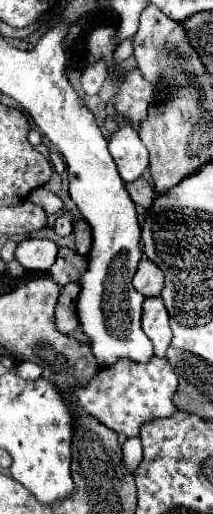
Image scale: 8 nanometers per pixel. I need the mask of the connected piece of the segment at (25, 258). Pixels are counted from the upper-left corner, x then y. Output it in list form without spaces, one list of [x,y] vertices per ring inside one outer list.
[[[28,238],[16,248],[16,260],[28,272],[48,272],[56,260],[56,254],[58,246],[52,240],[42,238]]]

